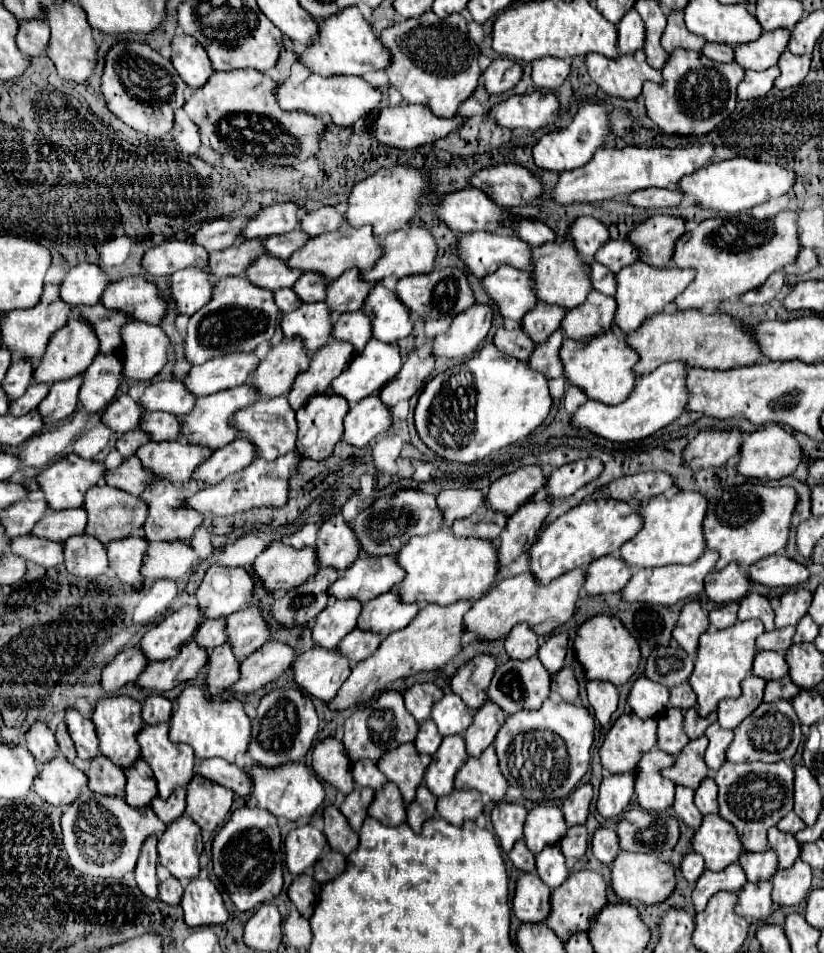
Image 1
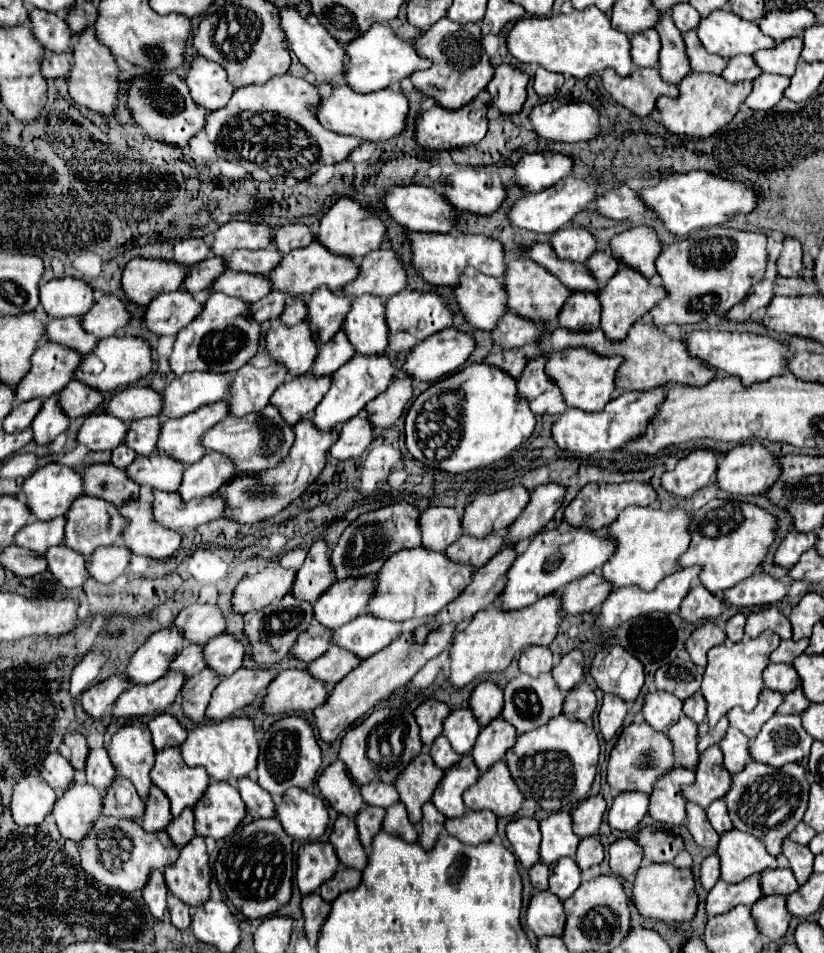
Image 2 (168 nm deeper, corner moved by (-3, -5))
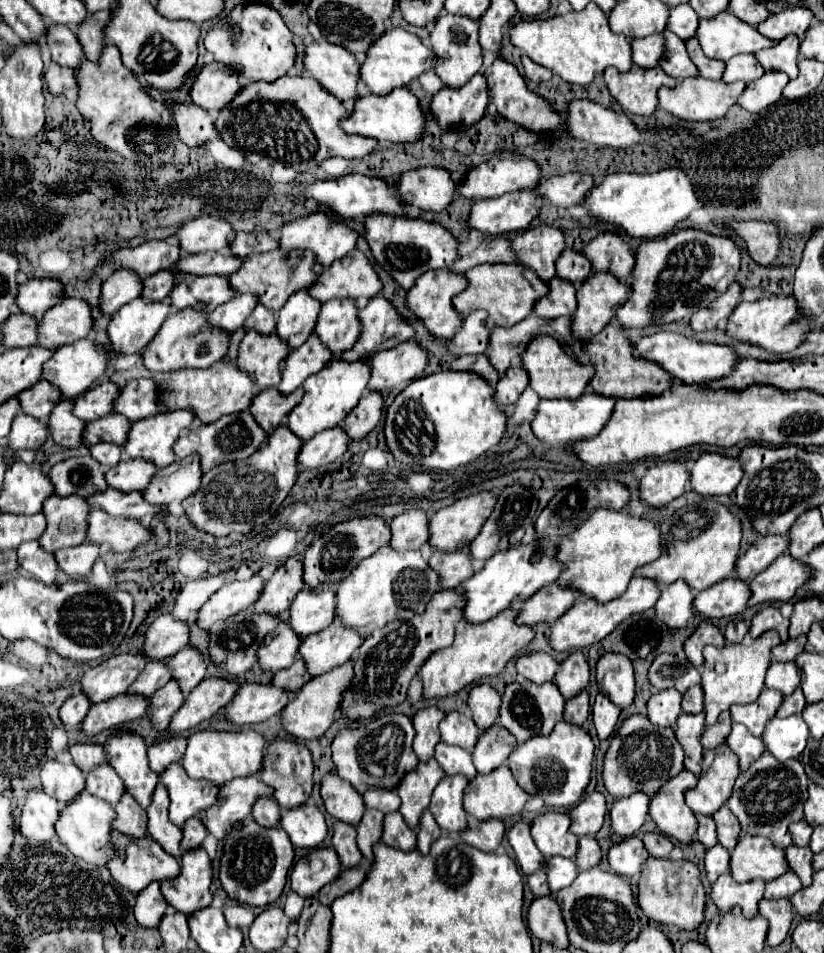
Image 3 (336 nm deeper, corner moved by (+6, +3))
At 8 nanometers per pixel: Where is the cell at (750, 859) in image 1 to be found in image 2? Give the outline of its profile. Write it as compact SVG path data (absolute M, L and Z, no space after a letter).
M776 868L774 872L764 872L760 876L764 896L790 896L800 888L796 878L788 868Z

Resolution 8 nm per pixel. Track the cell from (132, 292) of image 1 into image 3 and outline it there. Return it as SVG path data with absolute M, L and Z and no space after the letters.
M65 298L47 310L39 322L39 346L57 348L87 338L93 332L93 308L87 300Z

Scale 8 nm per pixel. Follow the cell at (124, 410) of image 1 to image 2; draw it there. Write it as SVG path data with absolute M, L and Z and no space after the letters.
M104 412L90 414L90 416L86 416L84 424L80 426L80 430L76 434L76 442L84 444L92 452L112 450L122 442L126 428L128 428L126 422L122 422L114 416L106 416Z

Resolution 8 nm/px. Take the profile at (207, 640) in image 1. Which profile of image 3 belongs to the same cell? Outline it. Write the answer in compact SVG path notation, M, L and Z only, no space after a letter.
M149 660L127 692L153 696L153 692L157 692L163 684L167 684L173 678L173 672L167 668L167 662L169 660Z

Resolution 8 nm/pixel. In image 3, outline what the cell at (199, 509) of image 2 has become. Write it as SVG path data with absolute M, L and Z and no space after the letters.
M107 488L105 492L97 492L91 498L87 498L91 506L99 506L111 516L125 516L125 518L137 518L143 516L159 516L165 508L155 508L153 504L147 504L143 498L143 492L117 492L113 488Z

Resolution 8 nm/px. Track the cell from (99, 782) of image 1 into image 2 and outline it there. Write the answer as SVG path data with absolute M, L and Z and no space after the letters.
M118 778L114 782L114 788L104 798L104 816L114 818L128 818L128 820L140 820L144 816L144 802L140 800L136 788L126 778Z

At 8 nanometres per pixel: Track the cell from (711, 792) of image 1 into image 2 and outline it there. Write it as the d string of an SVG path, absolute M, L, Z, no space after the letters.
M716 800L714 804L710 804L710 808L706 810L708 812L708 820L712 824L712 828L722 834L722 832L728 832L732 830L732 820L728 816L728 810L726 810L726 802L724 800Z

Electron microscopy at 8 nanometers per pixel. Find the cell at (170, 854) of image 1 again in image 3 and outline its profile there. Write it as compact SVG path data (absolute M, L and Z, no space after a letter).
M197 848L197 852L183 852L179 876L163 880L161 892L175 910L189 916L211 904L211 876L211 860L203 848Z

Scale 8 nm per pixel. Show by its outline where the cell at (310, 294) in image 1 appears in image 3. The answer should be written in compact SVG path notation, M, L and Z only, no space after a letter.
M259 304L253 314L247 318L245 328L247 330L257 330L261 334L271 334L275 328L275 312L269 312L269 308L265 308L263 304Z

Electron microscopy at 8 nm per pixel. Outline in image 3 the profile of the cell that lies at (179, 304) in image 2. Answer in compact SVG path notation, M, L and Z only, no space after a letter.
M137 298L117 314L113 314L109 322L109 338L113 342L115 354L133 354L141 352L149 340L153 340L155 332L161 328L165 318L171 312L169 302L149 302L145 298Z

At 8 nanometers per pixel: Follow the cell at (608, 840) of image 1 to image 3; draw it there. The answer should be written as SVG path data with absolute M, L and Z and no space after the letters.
M627 836L621 842L615 842L607 854L611 870L619 876L639 874L647 858L649 858L649 852L645 850L639 836Z

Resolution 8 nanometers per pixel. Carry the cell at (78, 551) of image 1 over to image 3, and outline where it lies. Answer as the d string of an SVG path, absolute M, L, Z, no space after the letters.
M29 540L25 544L21 544L17 548L17 556L19 556L19 564L25 572L29 572L33 578L45 582L45 584L53 584L57 580L57 560L55 554L45 552L45 548L41 548L39 540Z

